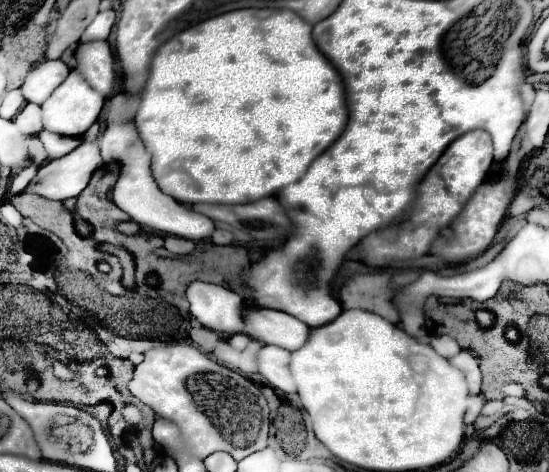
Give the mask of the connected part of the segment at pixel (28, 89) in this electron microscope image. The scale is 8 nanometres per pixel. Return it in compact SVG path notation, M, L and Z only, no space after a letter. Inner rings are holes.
M46 60L36 64L22 86L24 98L34 104L42 104L70 74L68 66L62 60Z

